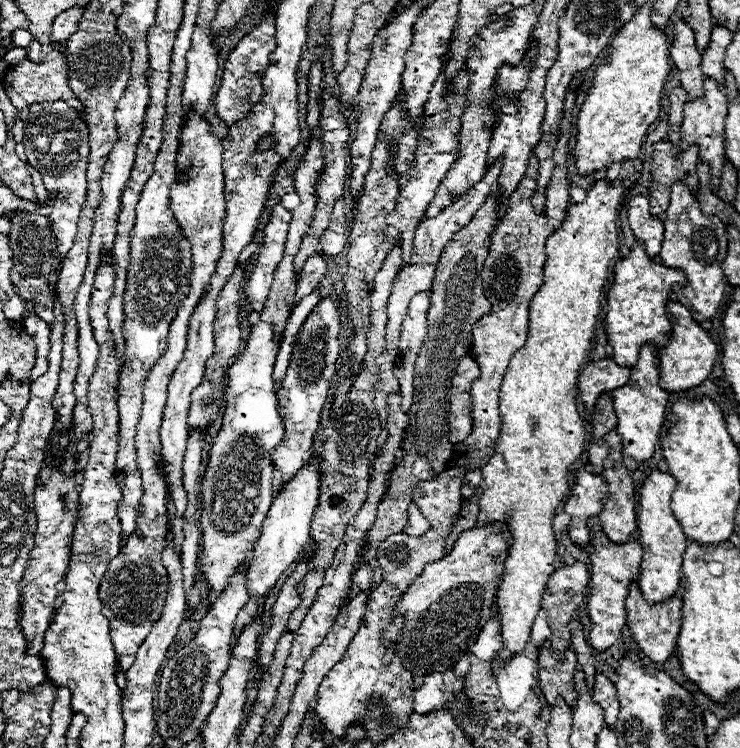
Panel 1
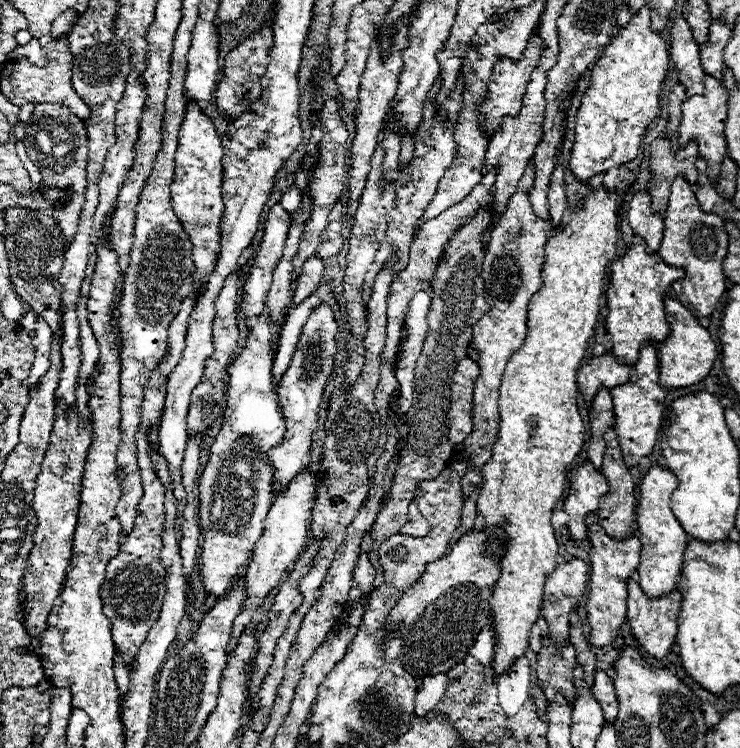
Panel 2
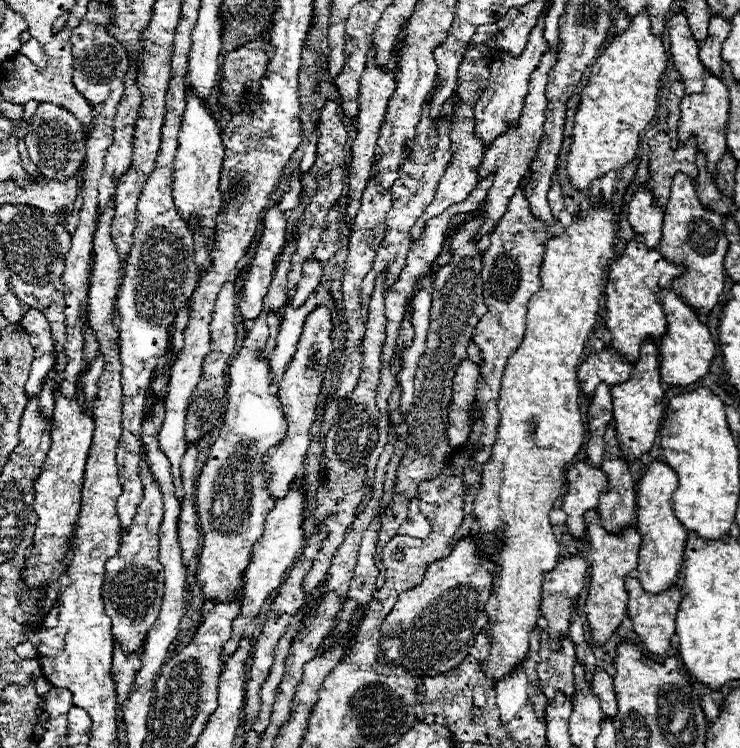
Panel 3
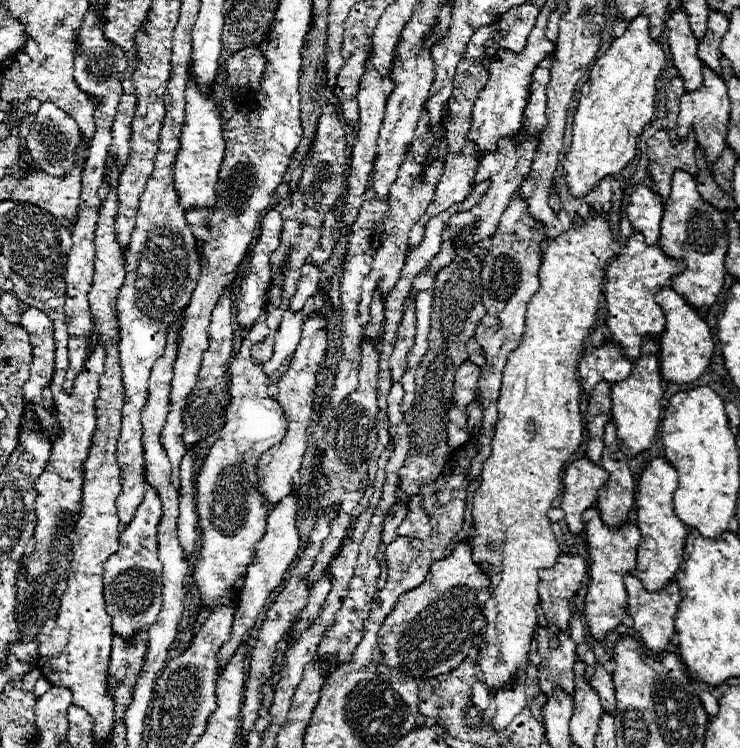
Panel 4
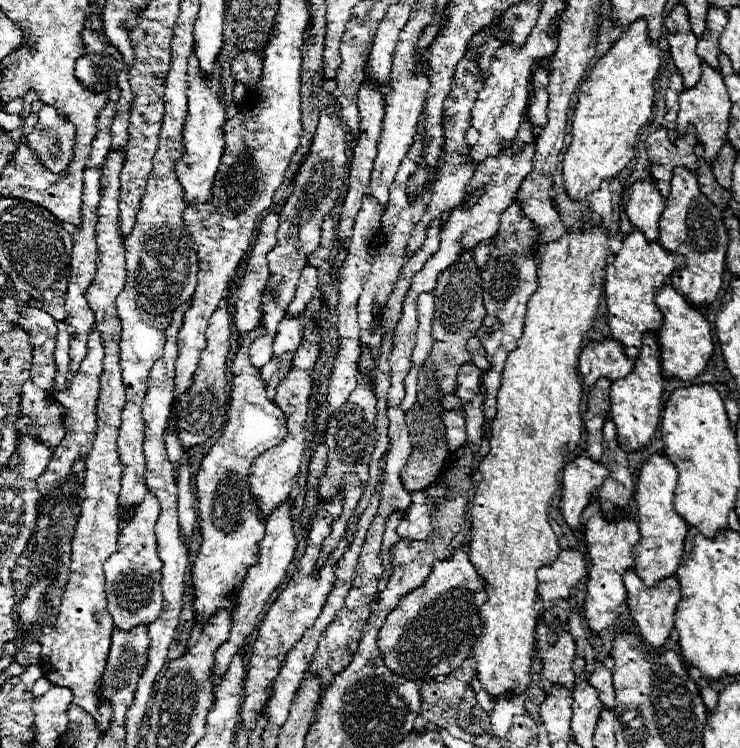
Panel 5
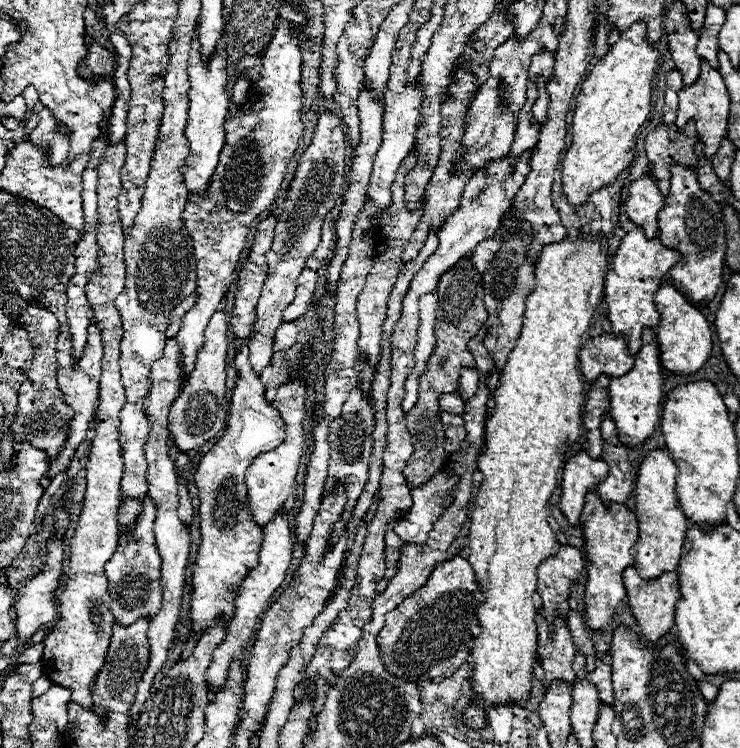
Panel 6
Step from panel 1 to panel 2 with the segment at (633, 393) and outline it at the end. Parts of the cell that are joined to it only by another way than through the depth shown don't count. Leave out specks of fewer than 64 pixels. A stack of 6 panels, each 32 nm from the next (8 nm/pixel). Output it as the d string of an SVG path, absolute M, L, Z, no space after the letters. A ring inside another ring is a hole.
M652 344L642 346L640 358L632 366L630 380L620 388L612 388L610 396L614 402L614 416L616 416L614 430L620 436L620 450L624 454L626 466L634 468L644 456L652 454L666 408L666 392L658 384L658 350Z

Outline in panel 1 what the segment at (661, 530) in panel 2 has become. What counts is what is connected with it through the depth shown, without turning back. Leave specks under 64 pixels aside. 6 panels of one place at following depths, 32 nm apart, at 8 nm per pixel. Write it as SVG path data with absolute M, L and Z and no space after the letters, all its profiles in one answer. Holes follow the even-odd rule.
M654 470L642 490L640 490L640 506L638 506L638 534L640 544L644 548L642 556L642 568L640 568L640 592L650 600L652 604L658 604L662 600L670 600L674 592L680 588L680 576L682 576L682 552L688 546L688 540L682 532L682 526L674 518L670 510L670 498L676 488L676 480L670 474Z

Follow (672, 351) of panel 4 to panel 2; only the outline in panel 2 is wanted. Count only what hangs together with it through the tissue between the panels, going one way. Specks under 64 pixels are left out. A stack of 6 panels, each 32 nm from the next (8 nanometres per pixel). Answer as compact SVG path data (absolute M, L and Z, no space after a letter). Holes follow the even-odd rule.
M670 294L664 296L664 310L670 322L670 336L664 344L658 346L658 356L660 356L660 376L662 376L662 386L664 388L688 388L692 384L702 382L708 374L710 368L716 360L716 344L710 336L710 332L700 326L700 322L692 316L692 312L678 302L676 298L672 298Z

